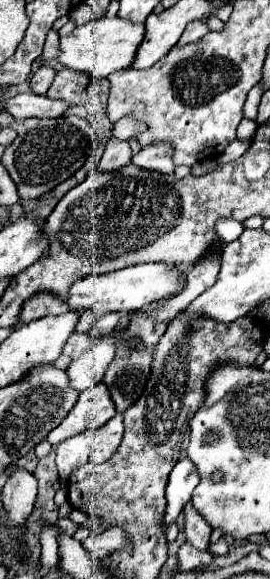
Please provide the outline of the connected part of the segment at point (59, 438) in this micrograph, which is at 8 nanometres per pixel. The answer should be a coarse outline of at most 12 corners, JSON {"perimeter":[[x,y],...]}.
{"perimeter":[[107,387],[79,395],[63,423],[51,445],[105,425],[117,411]]}

